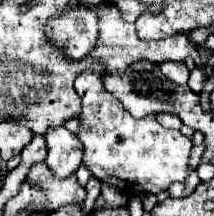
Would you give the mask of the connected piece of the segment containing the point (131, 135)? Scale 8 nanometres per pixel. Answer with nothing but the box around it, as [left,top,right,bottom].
[75,69,189,195]

